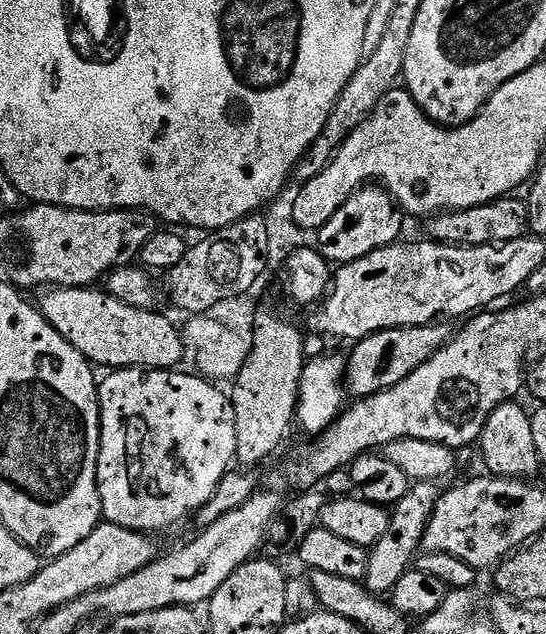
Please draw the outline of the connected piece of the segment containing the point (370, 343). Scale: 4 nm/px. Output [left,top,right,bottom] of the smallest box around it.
[345,322,452,398]

